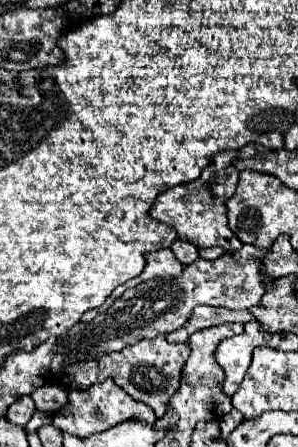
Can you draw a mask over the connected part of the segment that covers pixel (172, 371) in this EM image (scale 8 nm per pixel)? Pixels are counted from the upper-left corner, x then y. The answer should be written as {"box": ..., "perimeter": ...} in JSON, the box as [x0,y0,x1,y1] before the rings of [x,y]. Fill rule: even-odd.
{"box":[58,335,191,417],"perimeter":[[[157,335],[153,339],[141,339],[139,343],[129,345],[123,351],[103,355],[97,361],[85,361],[85,363],[69,365],[59,373],[58,381],[67,389],[83,391],[95,383],[103,383],[105,379],[113,379],[115,385],[119,385],[135,401],[141,401],[141,403],[153,407],[155,415],[163,417],[167,411],[171,395],[179,389],[181,367],[187,361],[189,353],[191,353],[191,349],[187,343],[175,345],[175,343],[169,343],[165,339],[165,335]]]}

